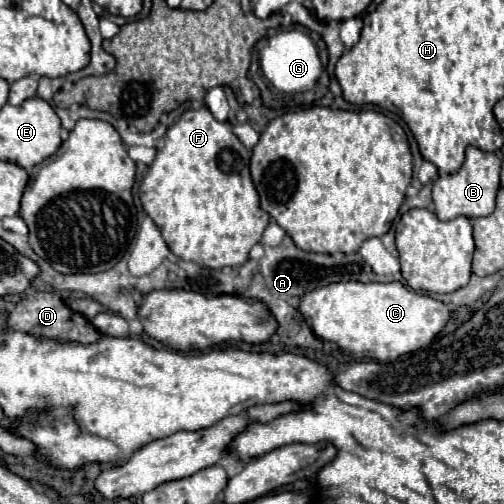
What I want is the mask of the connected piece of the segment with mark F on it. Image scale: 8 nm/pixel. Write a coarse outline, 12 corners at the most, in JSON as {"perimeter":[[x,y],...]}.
{"perimeter":[[207,106],[167,130],[141,202],[177,258],[239,266],[271,216]]}

